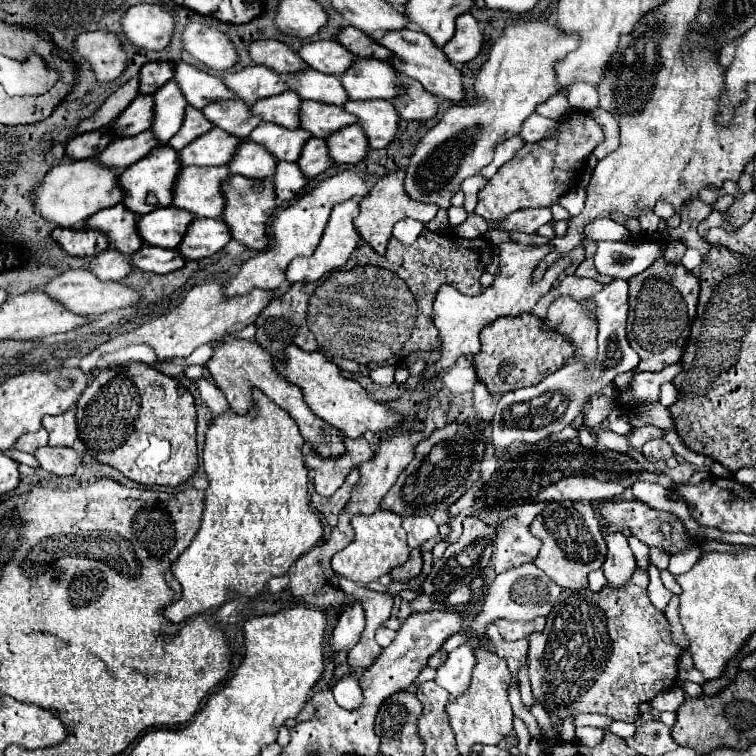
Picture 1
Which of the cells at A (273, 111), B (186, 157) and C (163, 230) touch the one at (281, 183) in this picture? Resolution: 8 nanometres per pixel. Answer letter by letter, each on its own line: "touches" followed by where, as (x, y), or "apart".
A: apart
B: apart
C: apart

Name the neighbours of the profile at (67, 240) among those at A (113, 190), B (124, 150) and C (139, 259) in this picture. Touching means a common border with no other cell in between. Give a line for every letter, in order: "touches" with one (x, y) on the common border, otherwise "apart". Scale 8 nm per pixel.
A: touches (68, 227)
B: apart
C: apart

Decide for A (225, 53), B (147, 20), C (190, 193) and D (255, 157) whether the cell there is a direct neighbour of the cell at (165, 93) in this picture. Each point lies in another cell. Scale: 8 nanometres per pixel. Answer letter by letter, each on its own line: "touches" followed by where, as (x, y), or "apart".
A: apart
B: apart
C: apart
D: apart

